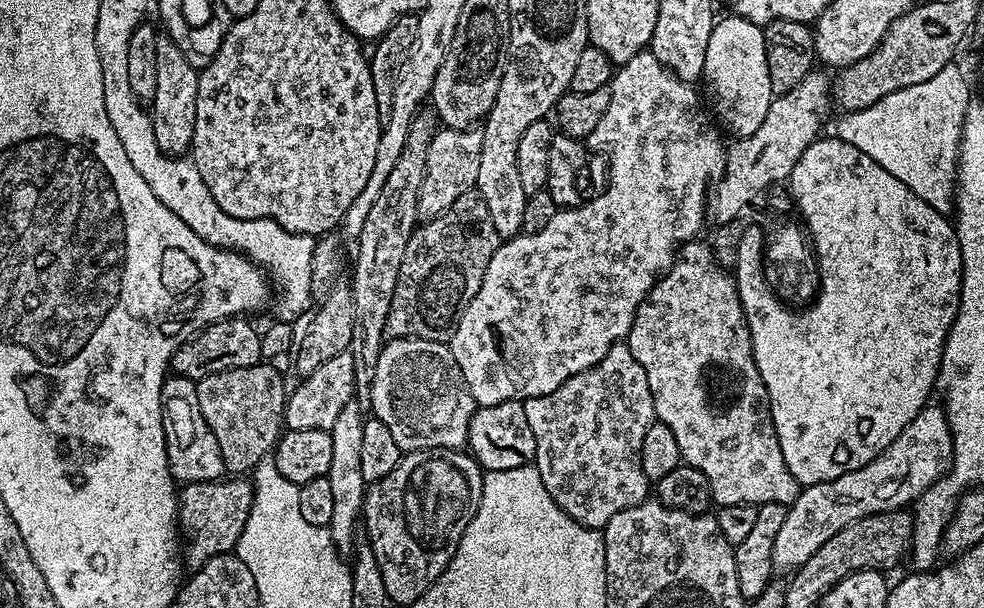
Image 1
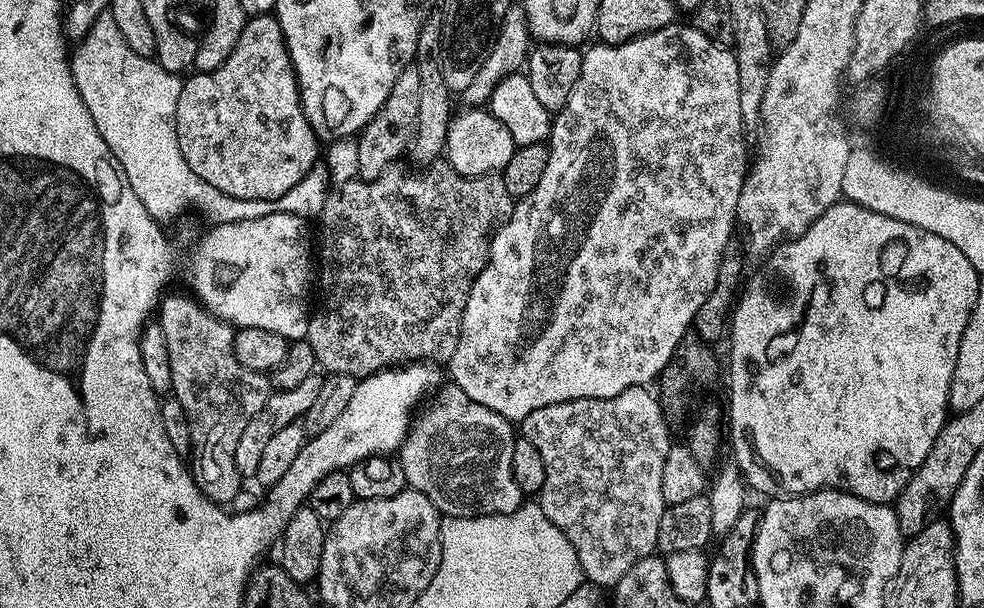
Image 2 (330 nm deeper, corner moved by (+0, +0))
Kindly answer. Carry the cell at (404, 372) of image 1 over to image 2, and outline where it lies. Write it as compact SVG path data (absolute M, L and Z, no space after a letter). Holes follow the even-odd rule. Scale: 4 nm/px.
M455 386L441 394L434 408L413 427L398 452L398 459L407 487L416 488L436 507L437 512L449 516L483 516L501 511L500 500L513 500L513 505L525 503L526 493L514 482L514 446L517 437L514 428L503 416L494 414L486 406L466 398Z

